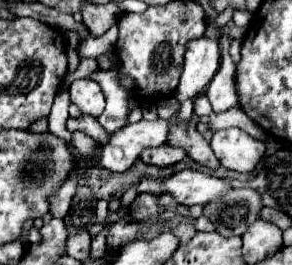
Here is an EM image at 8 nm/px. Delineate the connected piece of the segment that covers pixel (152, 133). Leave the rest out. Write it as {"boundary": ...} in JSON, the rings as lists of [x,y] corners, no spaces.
{"boundary":[[[183,100],[179,104],[179,110],[173,118],[169,120],[163,120],[163,118],[157,118],[157,120],[139,120],[135,124],[125,124],[123,128],[119,128],[111,140],[101,146],[101,152],[99,152],[99,166],[111,170],[111,172],[123,172],[123,170],[129,170],[135,160],[139,158],[141,150],[143,148],[149,148],[149,146],[161,146],[167,142],[167,136],[169,136],[169,130],[171,126],[177,126],[177,124],[183,124],[183,122],[189,122],[193,118],[193,100]]]}

